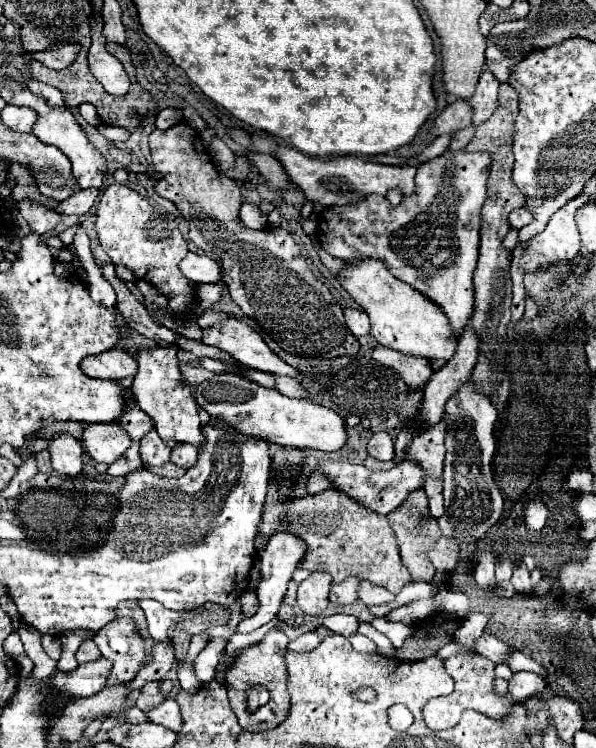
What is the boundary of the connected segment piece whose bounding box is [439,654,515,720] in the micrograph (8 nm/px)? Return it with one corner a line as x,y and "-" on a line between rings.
453,654
453,656
445,658
443,664
445,664
447,674
451,674
451,678
455,680
455,692
451,696
443,698
443,702
441,702
443,708
439,712
443,712
443,718
447,716
447,704
461,704
463,708
473,708
489,718
495,718
495,720
505,718
511,712
511,708
515,706
515,700
509,692
505,696
495,692
495,684
493,684
495,664
487,658
483,658
481,654

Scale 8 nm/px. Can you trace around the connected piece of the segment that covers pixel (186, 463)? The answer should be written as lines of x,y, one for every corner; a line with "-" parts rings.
177,444
171,450
171,462
183,468
191,468
197,458
197,448
193,444

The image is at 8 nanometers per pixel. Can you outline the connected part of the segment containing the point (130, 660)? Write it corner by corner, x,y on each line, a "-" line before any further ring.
119,618
105,624
93,638
101,654
113,662
107,686
123,684
135,678
135,674
147,664
145,640
135,632
131,618

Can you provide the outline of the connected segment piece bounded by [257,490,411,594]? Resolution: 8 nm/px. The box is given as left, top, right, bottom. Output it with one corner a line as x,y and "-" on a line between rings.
323,490
305,498
265,504
257,536
263,536
267,542
279,528
287,528
287,532
299,536
307,544
307,552
301,558
299,568
329,572
333,576
333,584
339,584
349,576
359,576
361,580
387,588
391,594
399,594
411,580
409,570
401,562
397,540
387,516
379,516
363,508
339,490

